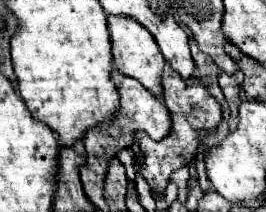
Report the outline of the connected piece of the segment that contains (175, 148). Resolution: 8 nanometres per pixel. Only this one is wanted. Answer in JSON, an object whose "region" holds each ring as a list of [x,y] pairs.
{"region":[[[170,64],[164,66],[164,78],[162,78],[162,86],[164,86],[164,100],[166,106],[170,110],[172,116],[172,130],[170,134],[160,140],[160,142],[150,142],[148,134],[138,134],[136,132],[136,140],[140,144],[142,150],[142,168],[140,168],[140,176],[146,178],[146,182],[150,184],[150,192],[154,196],[160,196],[168,182],[170,182],[170,174],[182,166],[188,166],[190,162],[196,160],[196,152],[198,152],[198,144],[200,144],[200,132],[206,130],[216,130],[220,120],[222,120],[222,108],[220,104],[208,94],[208,90],[200,84],[200,80],[190,78],[190,80],[182,80]]]}

